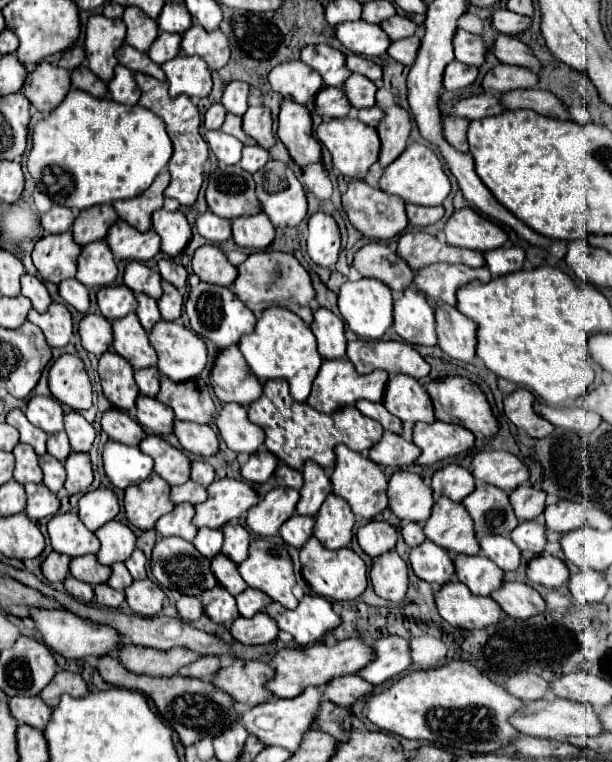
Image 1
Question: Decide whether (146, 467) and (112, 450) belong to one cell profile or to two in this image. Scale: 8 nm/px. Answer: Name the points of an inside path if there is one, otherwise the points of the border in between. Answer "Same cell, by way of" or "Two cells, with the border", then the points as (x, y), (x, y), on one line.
Same cell, by way of (147, 469), (130, 468)

